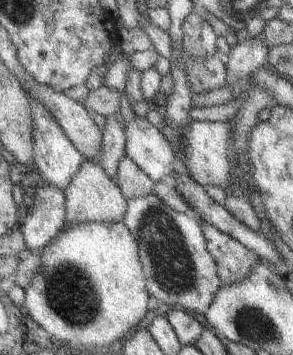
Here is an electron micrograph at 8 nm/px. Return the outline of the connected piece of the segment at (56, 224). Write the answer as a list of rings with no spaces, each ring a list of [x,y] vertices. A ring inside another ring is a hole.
[[[47,182],[35,189],[25,222],[18,225],[27,249],[39,251],[64,229],[65,200],[64,191]]]

